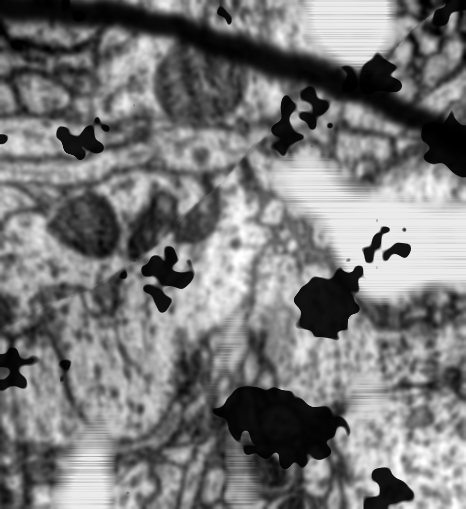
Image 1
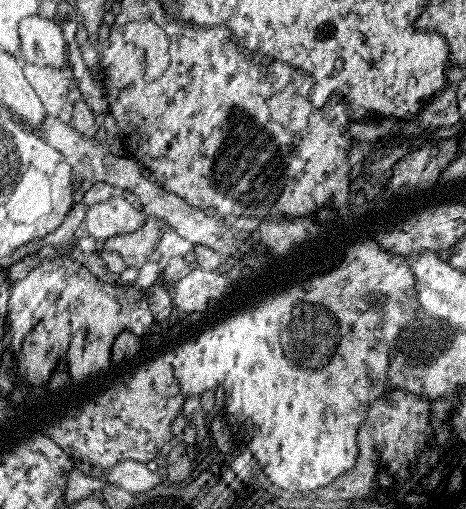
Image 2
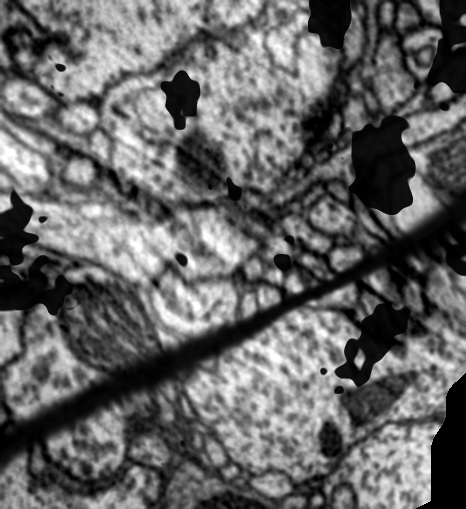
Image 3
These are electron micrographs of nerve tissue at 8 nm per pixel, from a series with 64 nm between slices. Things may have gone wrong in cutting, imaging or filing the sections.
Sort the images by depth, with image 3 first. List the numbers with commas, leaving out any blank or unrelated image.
3, 2, 1

